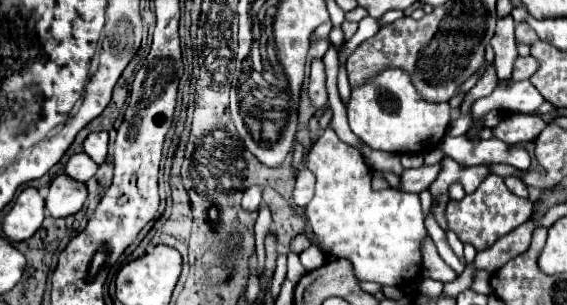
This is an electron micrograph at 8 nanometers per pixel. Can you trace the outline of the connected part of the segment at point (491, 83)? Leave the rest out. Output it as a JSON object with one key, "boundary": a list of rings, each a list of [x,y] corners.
{"boundary":[[[491,66],[491,68],[487,68],[485,76],[475,84],[475,88],[465,96],[465,100],[463,100],[463,104],[461,104],[461,112],[467,114],[467,112],[471,110],[471,106],[473,106],[473,102],[475,102],[477,98],[489,96],[489,94],[493,92],[495,84],[497,84],[497,74],[495,74],[495,68]]]}

